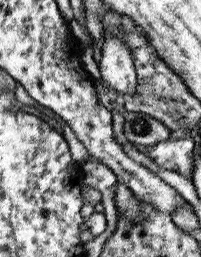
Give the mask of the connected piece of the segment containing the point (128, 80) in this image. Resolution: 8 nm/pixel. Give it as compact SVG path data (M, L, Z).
M105 29L105 41L101 45L101 59L97 65L103 83L117 95L131 97L137 93L137 67L131 57L133 53L129 53L125 41L109 35Z

